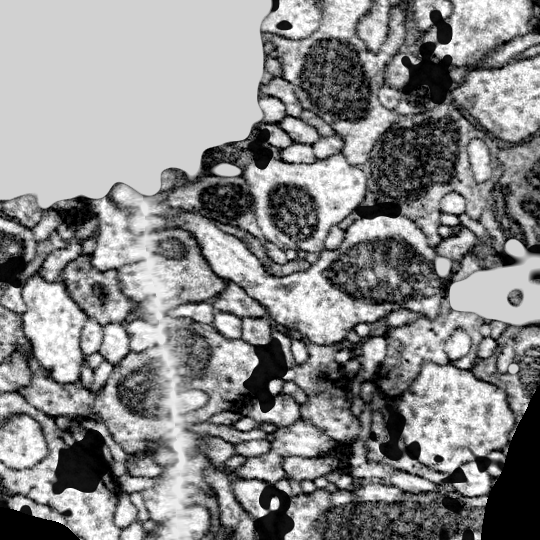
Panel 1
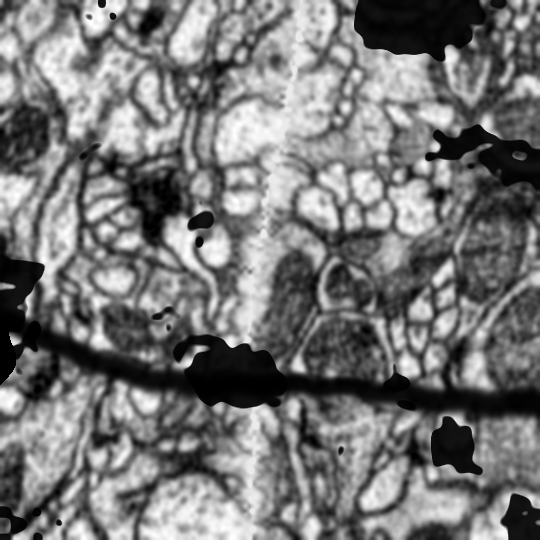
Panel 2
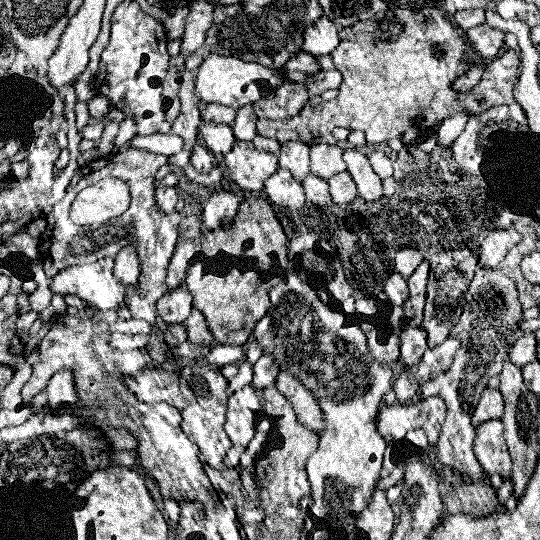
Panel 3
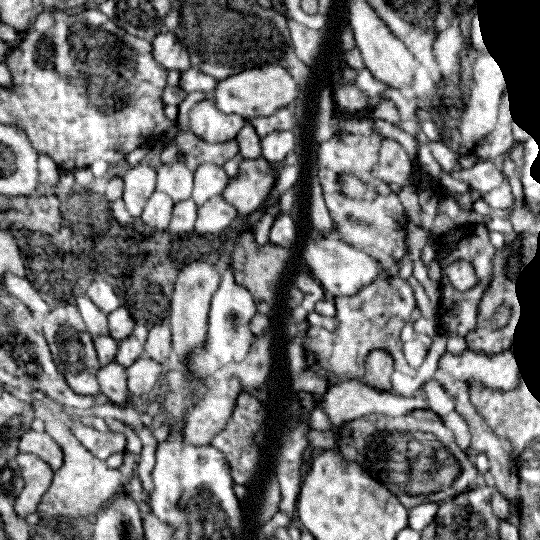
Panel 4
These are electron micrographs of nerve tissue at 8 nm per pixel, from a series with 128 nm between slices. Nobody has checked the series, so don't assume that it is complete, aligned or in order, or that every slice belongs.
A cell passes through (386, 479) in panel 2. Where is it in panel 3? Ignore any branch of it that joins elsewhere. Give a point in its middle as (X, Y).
(375, 528)

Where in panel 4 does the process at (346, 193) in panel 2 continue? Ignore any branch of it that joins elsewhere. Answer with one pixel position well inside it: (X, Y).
(209, 182)

